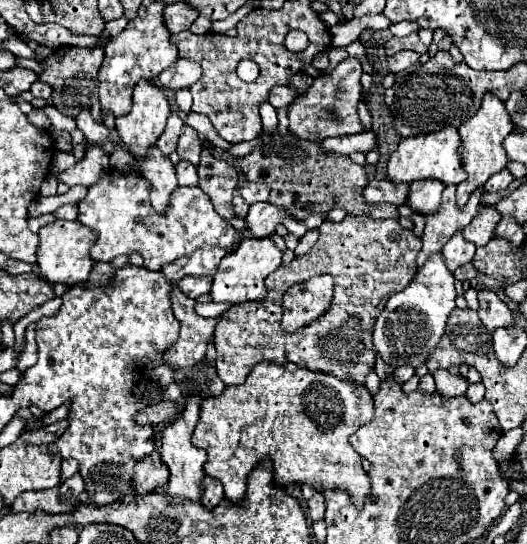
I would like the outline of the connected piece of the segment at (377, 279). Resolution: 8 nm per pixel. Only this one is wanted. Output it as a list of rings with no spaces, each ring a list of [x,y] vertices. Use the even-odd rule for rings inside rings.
[[[345,216],[341,222],[323,222],[319,226],[319,240],[305,256],[297,256],[287,266],[279,266],[265,278],[267,298],[231,306],[221,314],[215,326],[217,374],[229,384],[243,384],[247,374],[261,360],[275,364],[293,362],[307,370],[333,374],[355,386],[363,386],[367,374],[375,368],[373,352],[373,322],[385,308],[385,302],[409,286],[409,278],[417,272],[417,254],[421,240],[411,230],[401,228],[397,220],[371,220]],[[315,274],[331,274],[335,278],[335,294],[331,306],[311,326],[295,330],[293,334],[281,330],[283,294],[297,282],[309,280]]]

